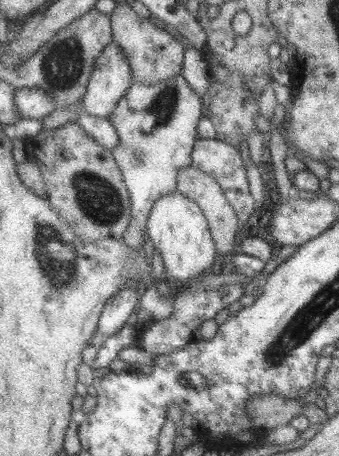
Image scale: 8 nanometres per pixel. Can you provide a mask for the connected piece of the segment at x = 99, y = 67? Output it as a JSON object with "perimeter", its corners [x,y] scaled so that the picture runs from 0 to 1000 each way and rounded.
{"perimeter":[[[324,92],[280,129],[251,206],[236,215],[242,241],[292,259],[322,259],[342,224],[386,186],[386,151],[354,105]]]}

